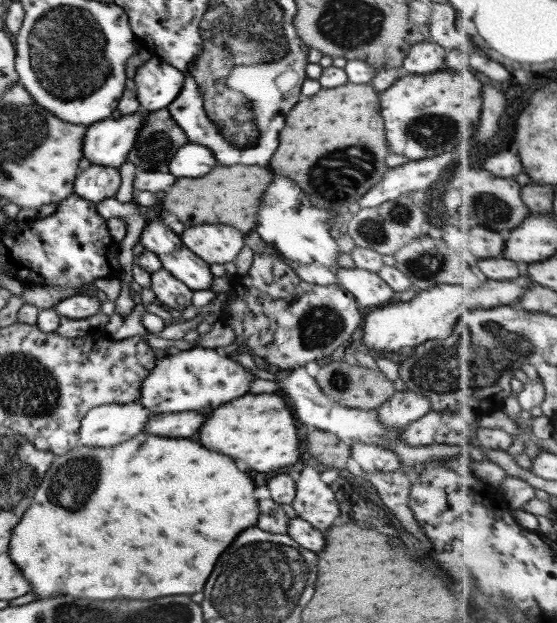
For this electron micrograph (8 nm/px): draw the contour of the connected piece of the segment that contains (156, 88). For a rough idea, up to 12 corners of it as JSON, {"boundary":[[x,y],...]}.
{"boundary":[[154,55],[135,71],[138,113],[166,108],[183,75]]}

